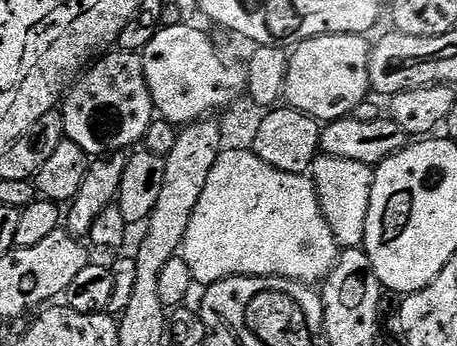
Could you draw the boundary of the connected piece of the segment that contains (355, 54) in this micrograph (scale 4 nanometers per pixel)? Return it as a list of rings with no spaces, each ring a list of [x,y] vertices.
[[[321,35],[306,39],[303,43],[293,44],[289,52],[286,84],[282,90],[285,106],[296,109],[300,113],[308,113],[308,117],[317,119],[325,125],[353,116],[356,105],[367,102],[371,94],[370,85],[370,49],[372,43],[365,35]]]

